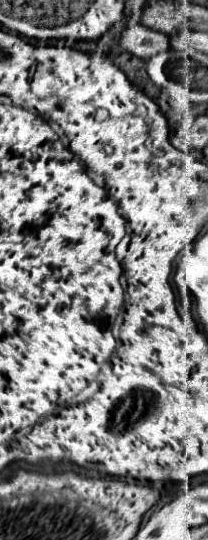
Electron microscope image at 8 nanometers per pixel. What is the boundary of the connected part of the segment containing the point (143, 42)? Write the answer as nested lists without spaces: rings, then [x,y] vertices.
[[[129,25],[121,33],[119,43],[121,43],[121,47],[125,47],[127,51],[131,51],[133,55],[137,55],[141,59],[149,59],[157,53],[169,51],[169,35],[153,31],[143,25]]]

